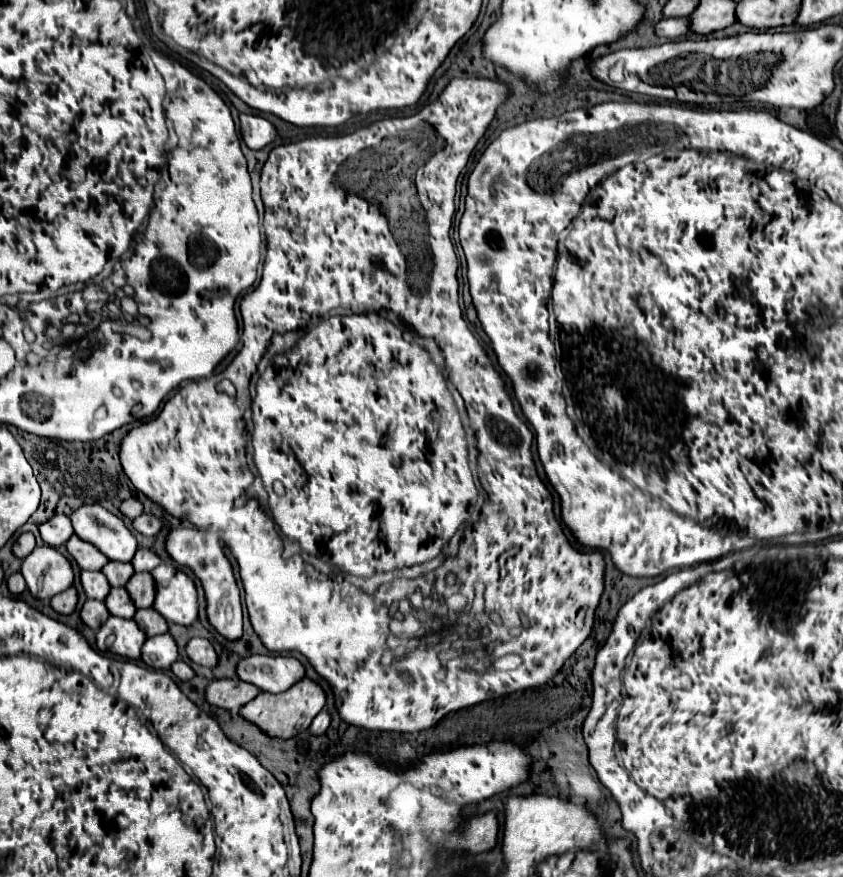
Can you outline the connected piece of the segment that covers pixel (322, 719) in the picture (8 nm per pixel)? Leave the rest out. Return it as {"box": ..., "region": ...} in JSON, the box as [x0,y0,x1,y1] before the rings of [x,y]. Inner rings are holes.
{"box":[309,710,331,734],"region":[[[323,710],[323,712],[319,712],[319,714],[315,716],[313,724],[309,726],[309,732],[313,732],[313,734],[323,734],[323,732],[329,728],[329,724],[331,724],[331,712]]]}

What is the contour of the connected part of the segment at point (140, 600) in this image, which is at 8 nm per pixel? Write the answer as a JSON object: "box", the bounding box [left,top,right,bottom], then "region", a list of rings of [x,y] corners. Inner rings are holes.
{"box":[127,572,155,608],"region":[[[149,572],[133,574],[127,582],[127,590],[137,608],[151,608],[155,602],[155,578]]]}

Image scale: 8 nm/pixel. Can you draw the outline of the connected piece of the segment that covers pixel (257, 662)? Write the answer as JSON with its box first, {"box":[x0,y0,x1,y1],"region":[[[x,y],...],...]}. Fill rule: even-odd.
{"box":[237,656,305,692],"region":[[[247,656],[237,666],[237,676],[243,682],[259,686],[263,692],[285,692],[305,676],[305,666],[293,656]]]}

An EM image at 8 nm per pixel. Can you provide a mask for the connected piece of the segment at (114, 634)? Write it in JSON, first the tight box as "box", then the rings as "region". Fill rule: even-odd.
{"box":[97,616,147,660],"region":[[[111,616],[97,632],[97,650],[137,660],[145,640],[147,634],[143,634],[143,630],[133,620]]]}

